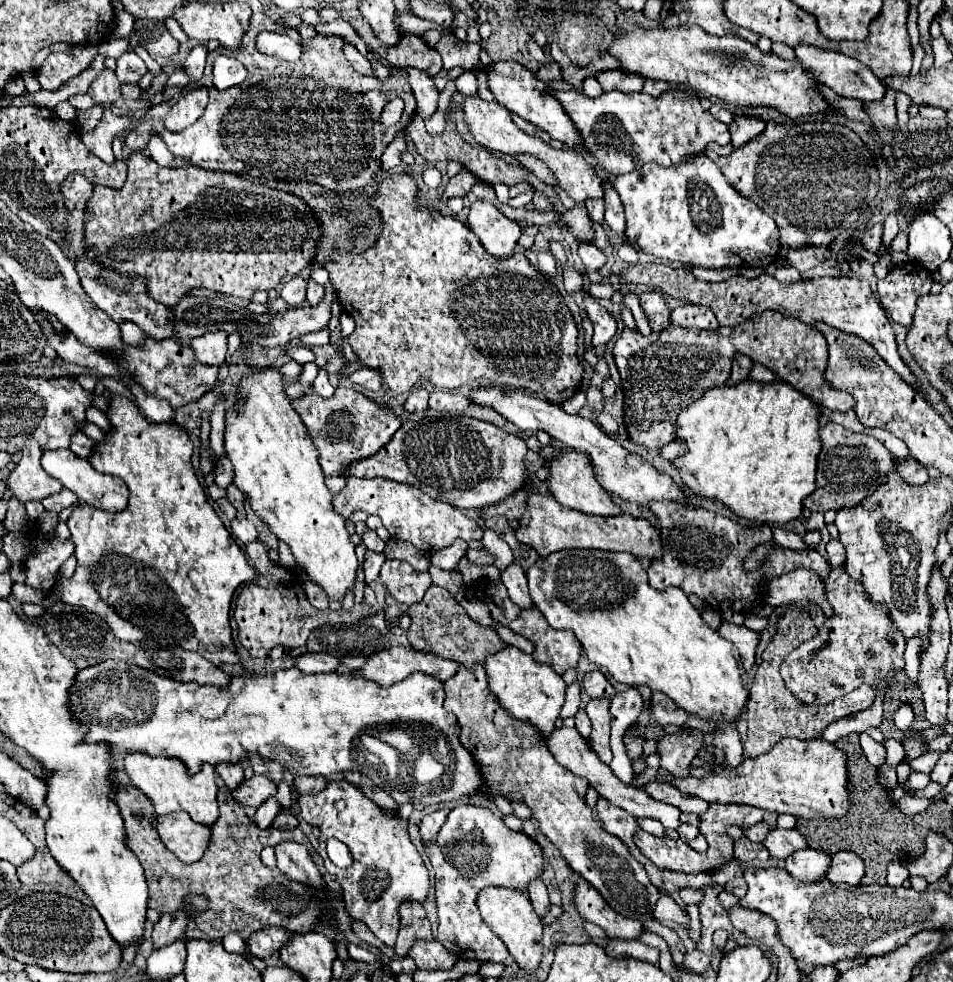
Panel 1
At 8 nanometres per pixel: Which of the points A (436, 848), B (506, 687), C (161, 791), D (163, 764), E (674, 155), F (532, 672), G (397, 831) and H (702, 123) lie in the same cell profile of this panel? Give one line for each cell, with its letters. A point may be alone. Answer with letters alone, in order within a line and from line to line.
A
B F
C D
E H
G

